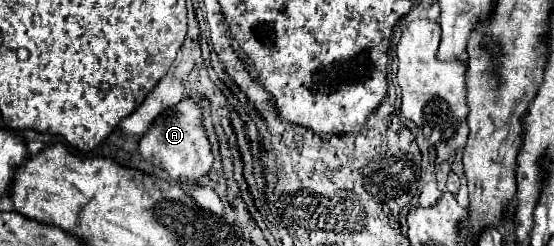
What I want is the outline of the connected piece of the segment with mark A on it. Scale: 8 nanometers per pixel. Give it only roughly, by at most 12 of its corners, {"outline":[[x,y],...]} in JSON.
{"outline":[[196,101],[158,115],[140,155],[180,185],[208,175]]}

